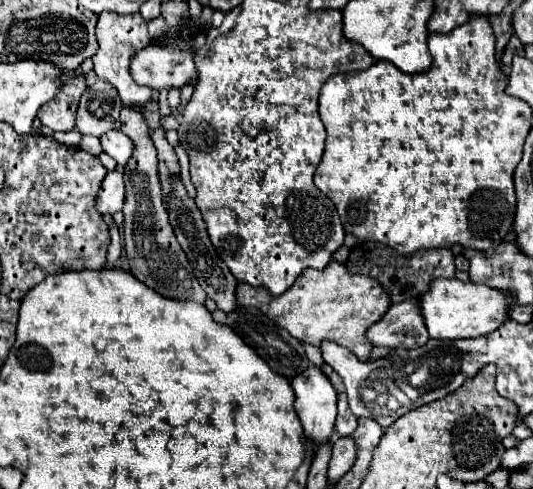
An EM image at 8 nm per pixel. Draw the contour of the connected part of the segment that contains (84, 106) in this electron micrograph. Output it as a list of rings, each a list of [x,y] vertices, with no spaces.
[[[103,80],[91,84],[79,102],[77,108],[77,128],[81,134],[101,136],[107,130],[119,128],[119,110],[121,100],[117,98],[117,90]]]

